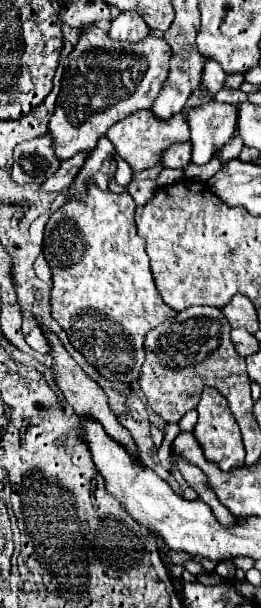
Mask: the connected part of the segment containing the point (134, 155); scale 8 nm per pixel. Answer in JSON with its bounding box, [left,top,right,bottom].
[107,110,189,170]

